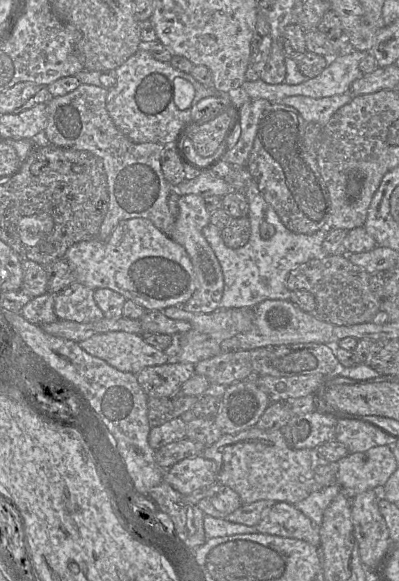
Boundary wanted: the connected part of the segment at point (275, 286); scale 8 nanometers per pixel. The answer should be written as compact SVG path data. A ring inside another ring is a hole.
M253 178L248 179L244 195L249 206L251 235L243 247L232 249L226 246L221 237L221 230L212 223L202 229L202 234L213 249L223 272L224 290L220 302L221 309L255 308L265 300L289 299L291 291L286 287L289 273L300 264L325 255L323 241L331 230L326 227L310 235L290 231L275 210L267 204ZM263 220L275 228L275 234L269 240L264 240L260 236L260 225Z

